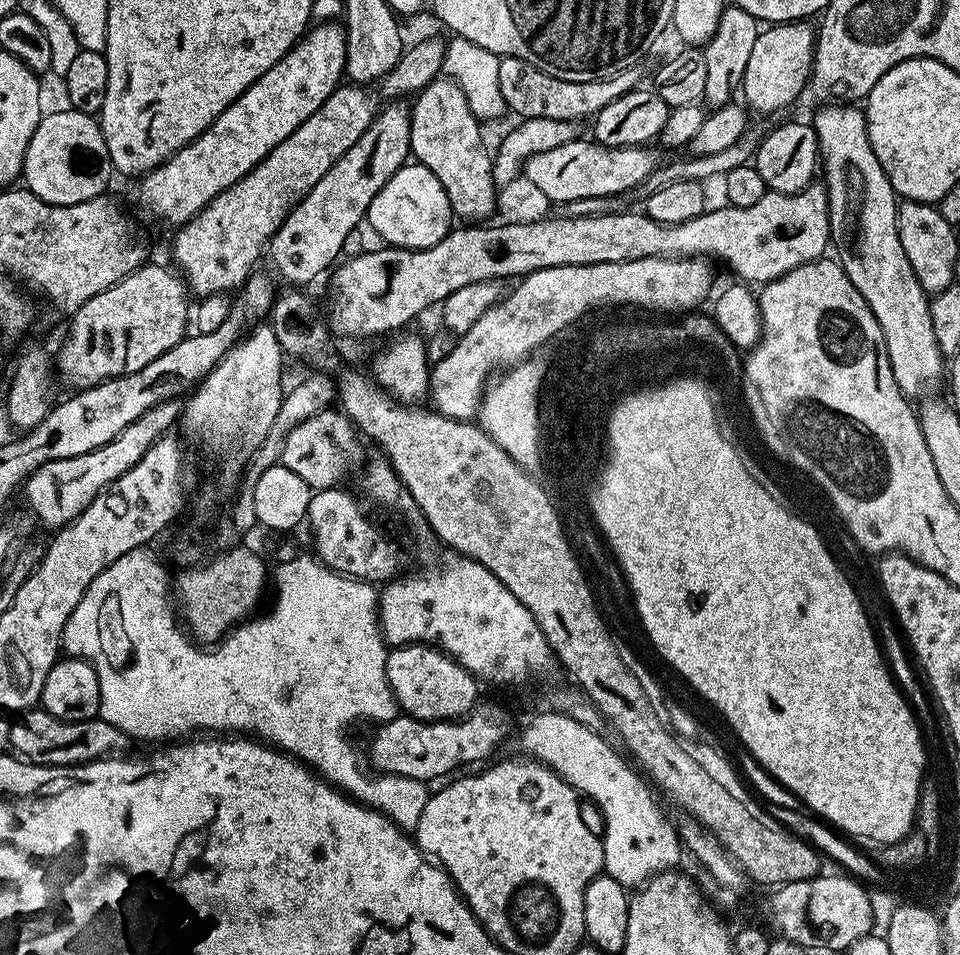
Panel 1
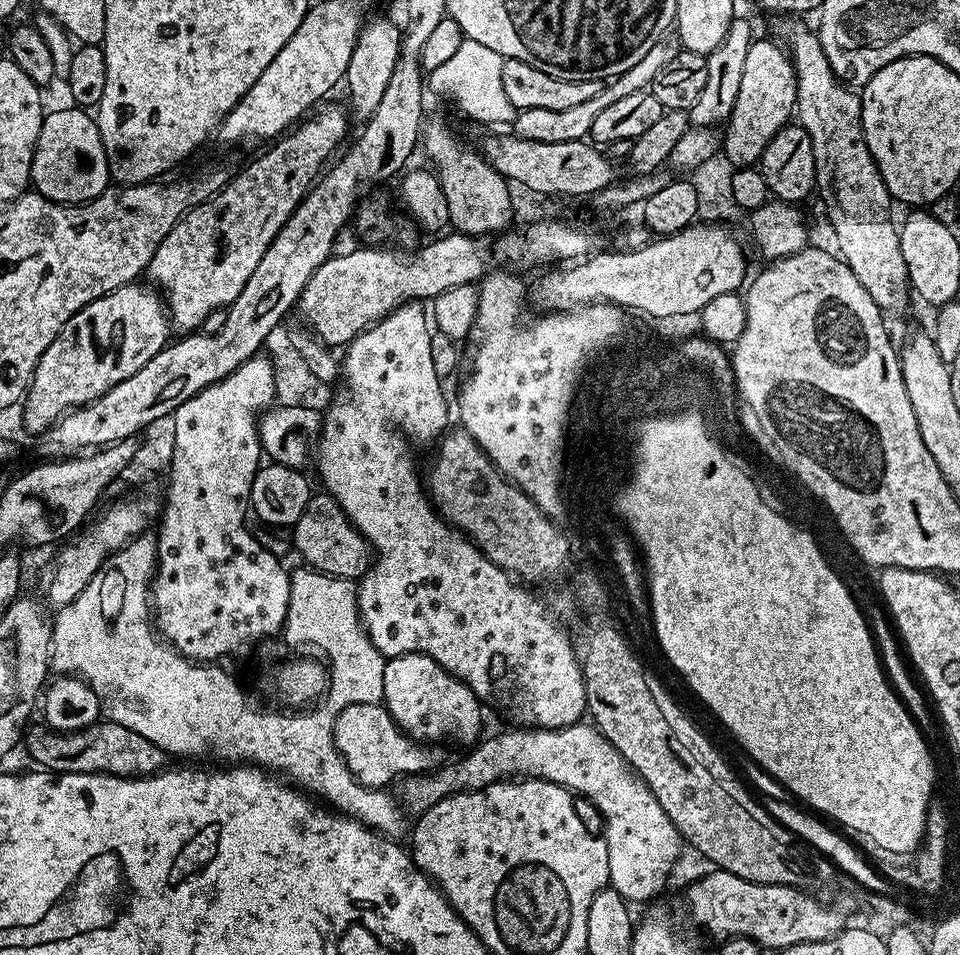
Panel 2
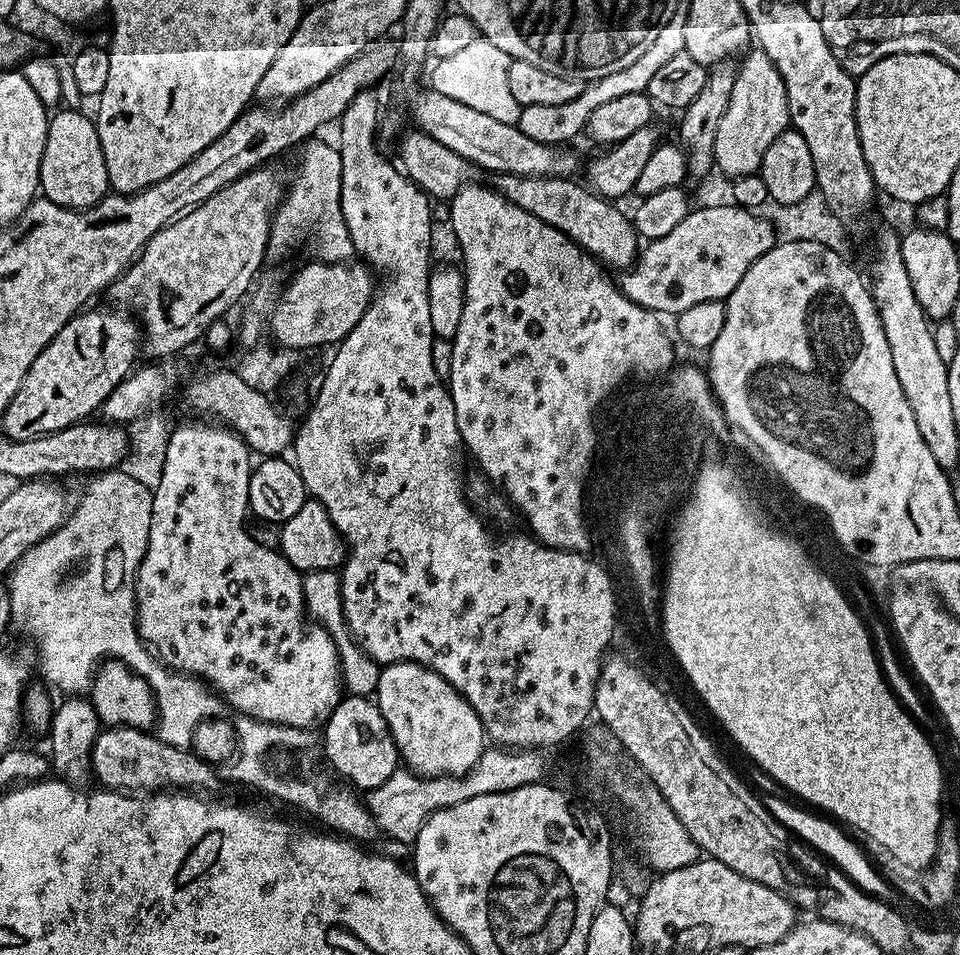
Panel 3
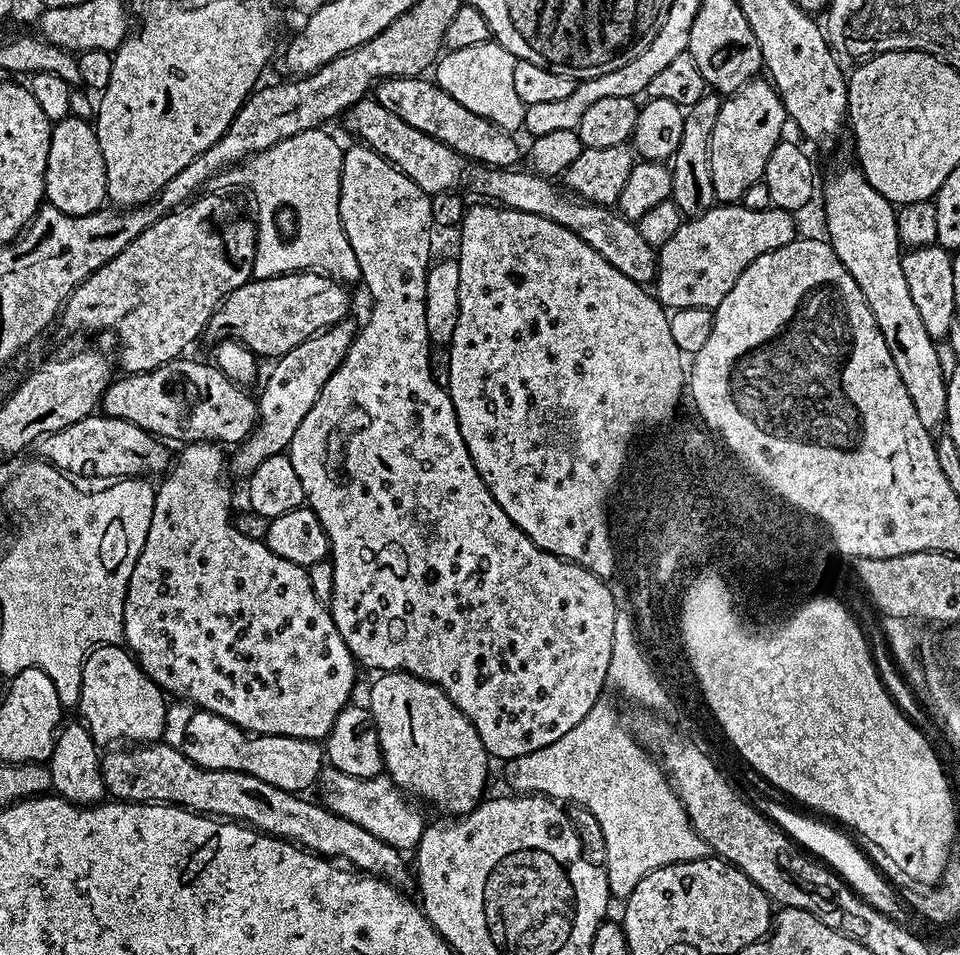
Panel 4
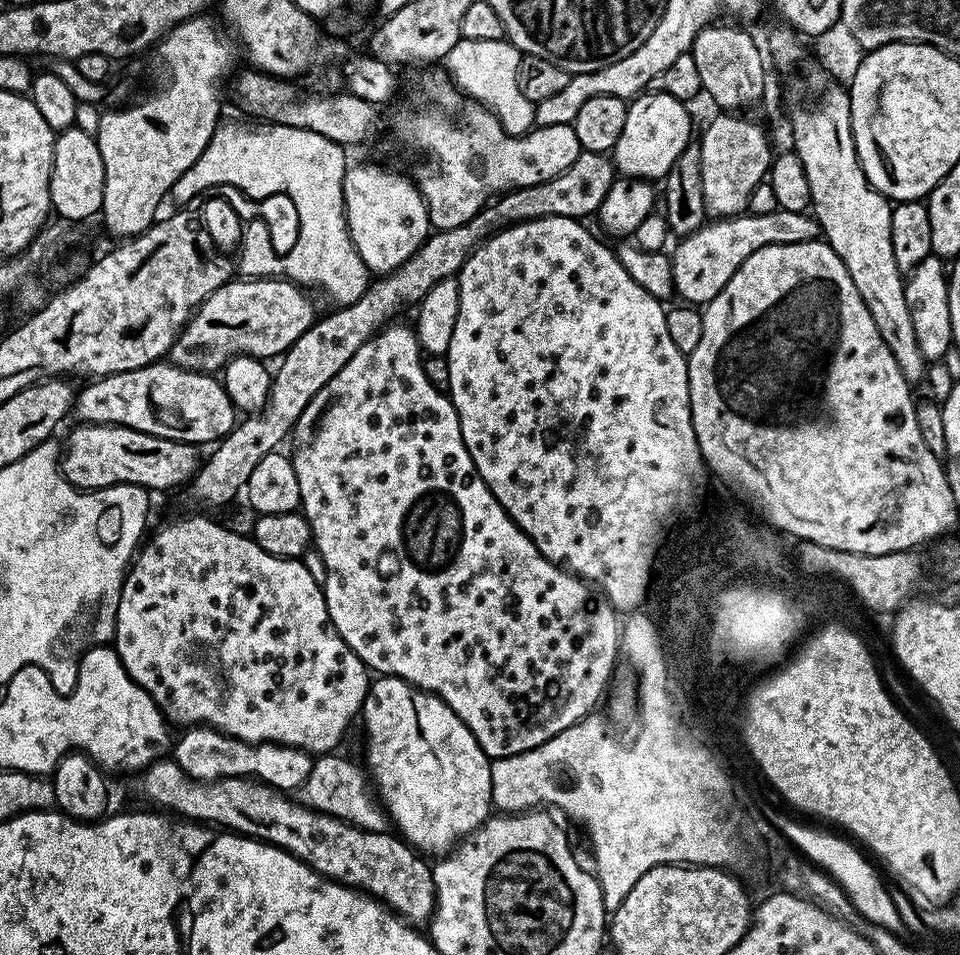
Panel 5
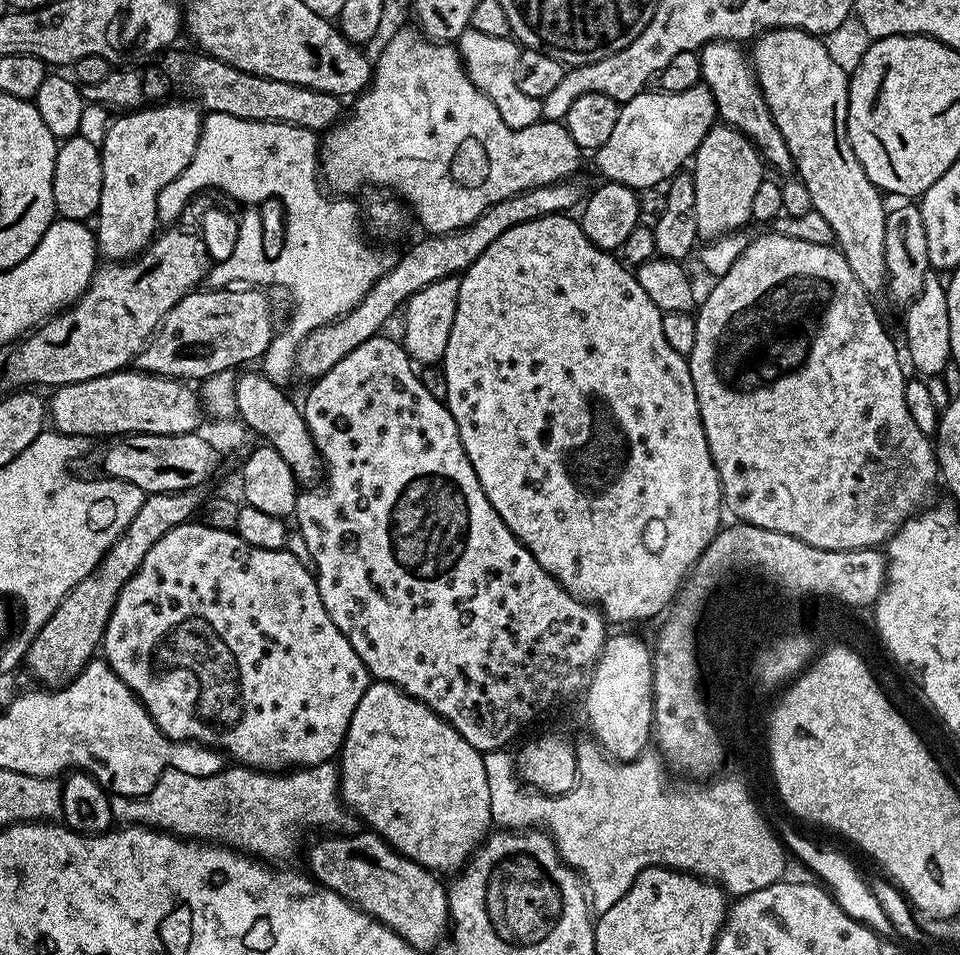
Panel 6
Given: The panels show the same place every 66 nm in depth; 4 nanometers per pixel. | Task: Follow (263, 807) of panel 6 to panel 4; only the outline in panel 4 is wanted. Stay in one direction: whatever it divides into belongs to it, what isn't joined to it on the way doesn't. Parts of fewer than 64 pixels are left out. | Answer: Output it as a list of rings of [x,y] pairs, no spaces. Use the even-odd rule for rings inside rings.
[[[335,766],[321,768],[318,781],[319,803],[334,814],[362,826],[362,830],[370,830],[374,838],[382,838],[388,844],[399,845],[400,839],[404,836],[403,847],[415,850],[420,845],[420,839],[426,827],[424,812],[419,808],[421,805],[409,799],[406,793],[386,774],[368,775],[372,776],[367,776],[367,774],[355,776]]]

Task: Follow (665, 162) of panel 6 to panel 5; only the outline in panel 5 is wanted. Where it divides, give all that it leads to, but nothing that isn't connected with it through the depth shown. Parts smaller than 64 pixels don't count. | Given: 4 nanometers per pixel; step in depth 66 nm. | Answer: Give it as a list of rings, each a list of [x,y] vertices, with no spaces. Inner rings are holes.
[[[645,91],[635,97],[628,104],[626,126],[622,126],[622,134],[618,134],[618,142],[613,146],[610,159],[616,165],[617,173],[624,178],[635,178],[649,182],[663,181],[668,175],[670,166],[678,162],[678,158],[686,150],[686,146],[693,143],[692,116],[688,113],[689,105],[685,101],[674,98],[665,92]]]

